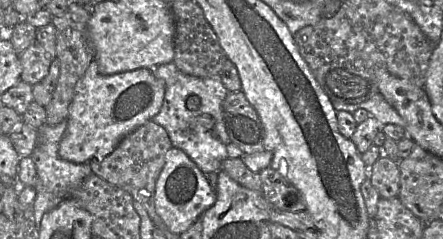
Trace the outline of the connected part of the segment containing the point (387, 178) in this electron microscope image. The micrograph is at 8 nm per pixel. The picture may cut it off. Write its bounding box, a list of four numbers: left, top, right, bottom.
[370,155,400,198]

